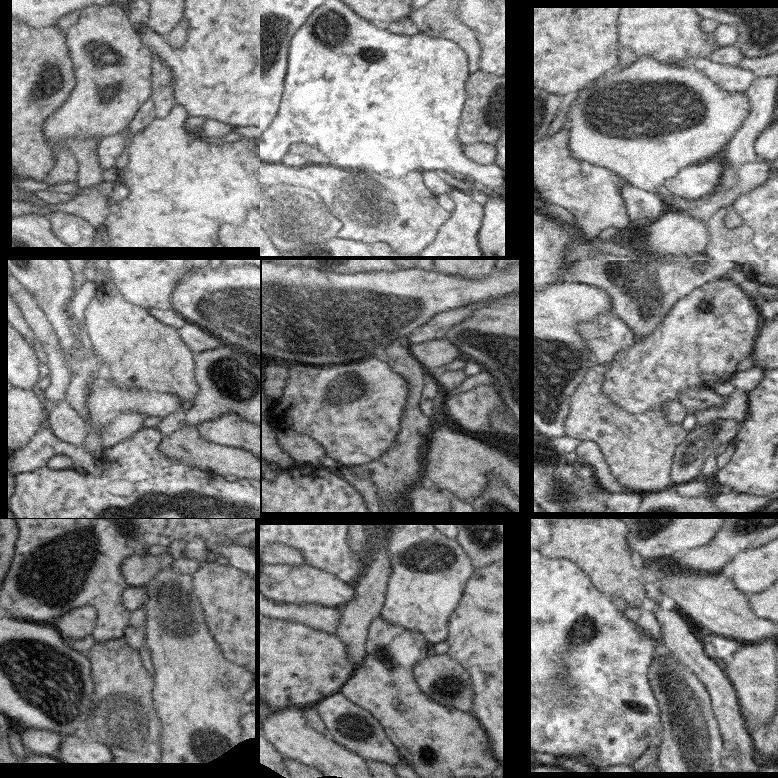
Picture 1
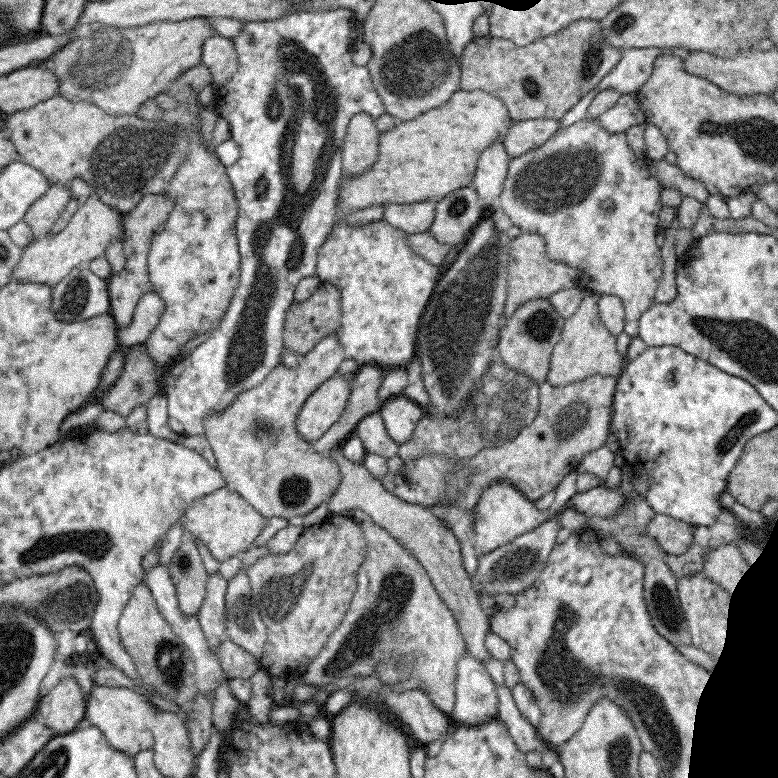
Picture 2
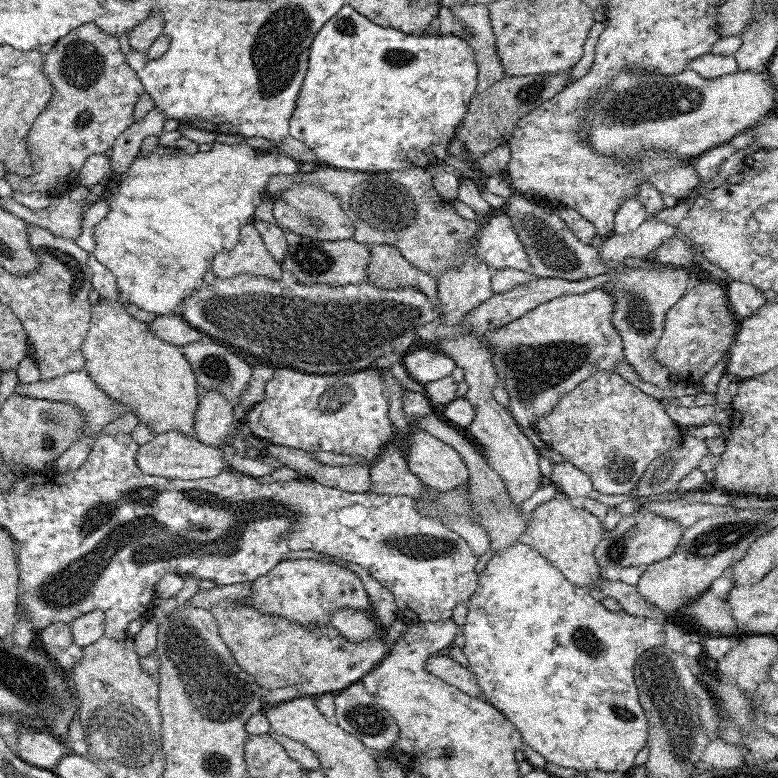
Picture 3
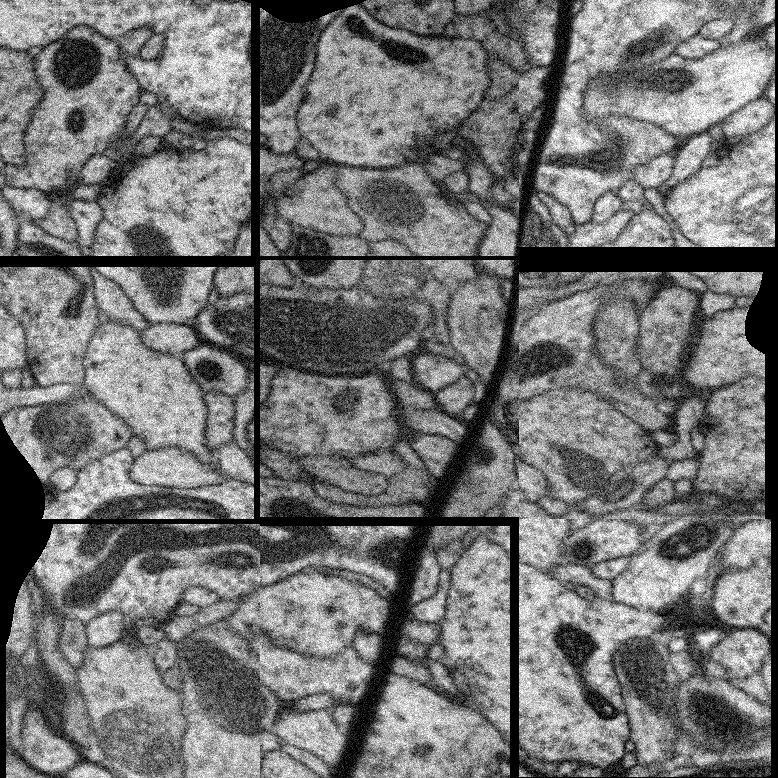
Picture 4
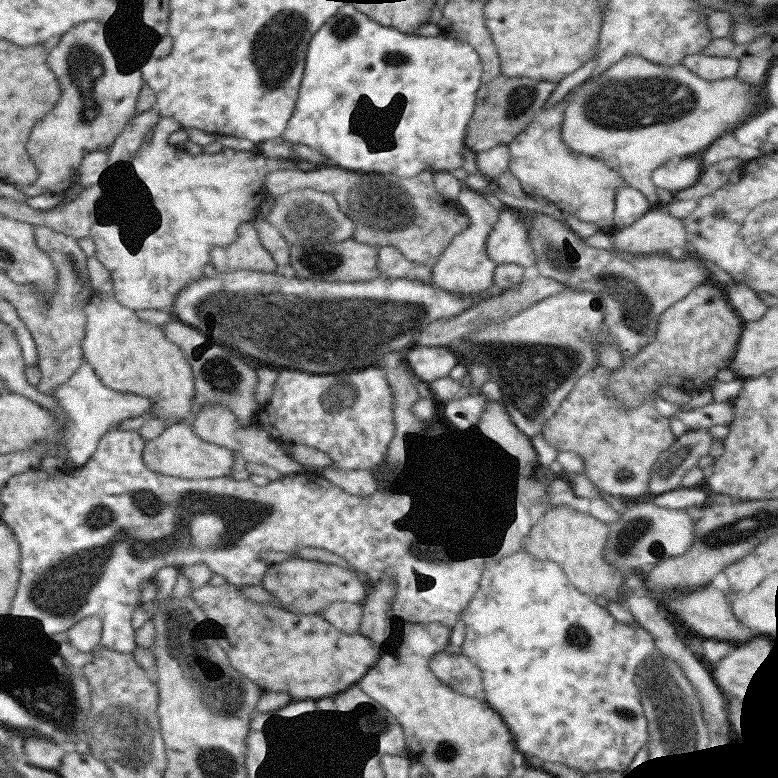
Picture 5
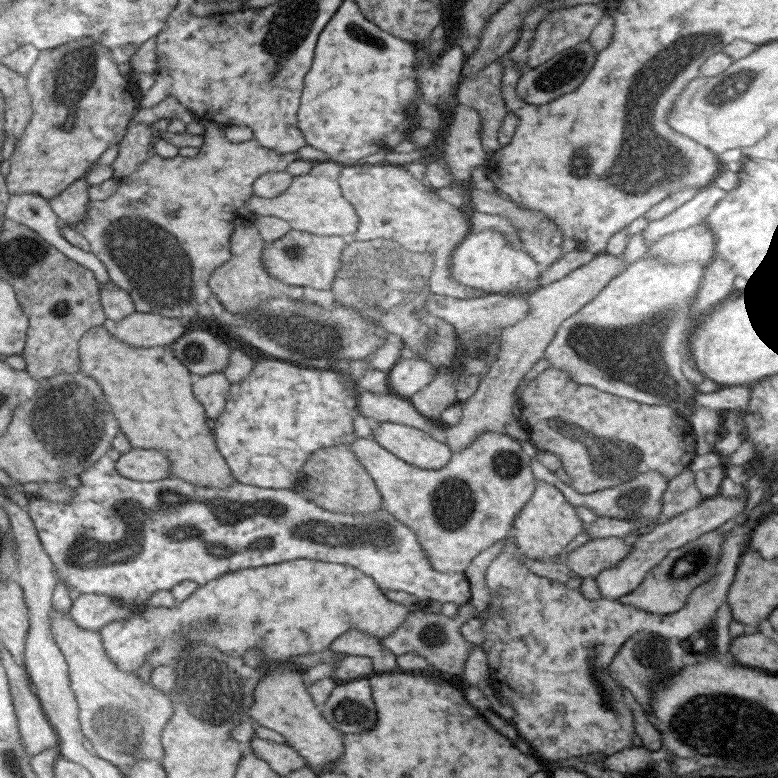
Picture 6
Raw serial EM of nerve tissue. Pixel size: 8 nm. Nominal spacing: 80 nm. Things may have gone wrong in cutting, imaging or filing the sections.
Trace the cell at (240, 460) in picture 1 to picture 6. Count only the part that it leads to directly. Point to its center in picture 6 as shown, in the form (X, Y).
(136, 464)

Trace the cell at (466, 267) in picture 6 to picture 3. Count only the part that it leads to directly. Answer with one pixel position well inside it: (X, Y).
(498, 247)

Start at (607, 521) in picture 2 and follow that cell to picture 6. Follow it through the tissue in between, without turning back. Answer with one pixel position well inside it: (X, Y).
(566, 70)

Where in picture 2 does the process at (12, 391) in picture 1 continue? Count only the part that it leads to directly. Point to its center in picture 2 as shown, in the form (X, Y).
(411, 67)

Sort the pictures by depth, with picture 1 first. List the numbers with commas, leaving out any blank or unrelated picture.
1, 5, 3, 4, 2, 6

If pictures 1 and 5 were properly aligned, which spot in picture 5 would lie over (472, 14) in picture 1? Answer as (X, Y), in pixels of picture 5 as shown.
(486, 17)

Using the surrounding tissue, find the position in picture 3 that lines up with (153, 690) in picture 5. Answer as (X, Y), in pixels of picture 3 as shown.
(153, 690)

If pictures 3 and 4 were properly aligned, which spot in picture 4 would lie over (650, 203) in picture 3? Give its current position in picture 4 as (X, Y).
(628, 185)

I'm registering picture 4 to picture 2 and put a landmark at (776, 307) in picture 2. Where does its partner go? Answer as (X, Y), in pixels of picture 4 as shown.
(234, 21)

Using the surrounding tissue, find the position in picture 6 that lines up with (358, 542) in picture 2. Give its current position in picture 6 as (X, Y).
(545, 392)

